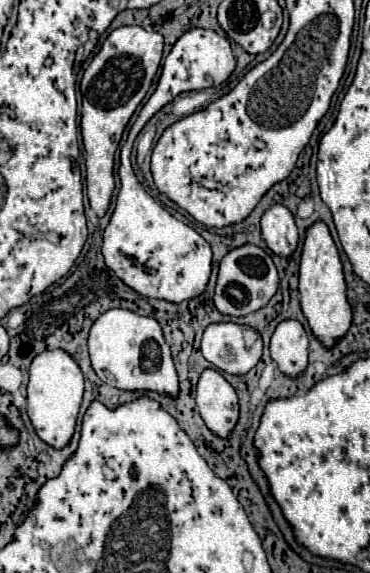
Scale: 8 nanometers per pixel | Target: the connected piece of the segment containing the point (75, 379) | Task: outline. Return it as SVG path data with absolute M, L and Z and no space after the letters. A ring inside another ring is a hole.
M43 351L31 361L27 385L27 415L39 439L55 449L65 447L73 437L81 399L83 373L71 355L67 355L65 351Z

